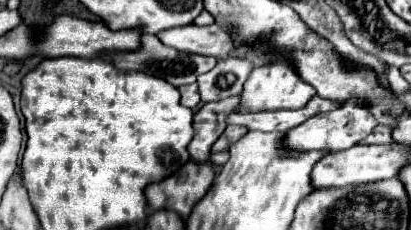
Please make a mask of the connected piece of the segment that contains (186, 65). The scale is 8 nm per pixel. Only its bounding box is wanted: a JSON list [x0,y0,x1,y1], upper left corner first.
[108,35,218,87]

